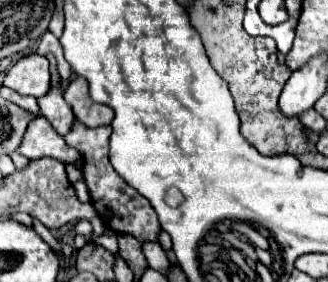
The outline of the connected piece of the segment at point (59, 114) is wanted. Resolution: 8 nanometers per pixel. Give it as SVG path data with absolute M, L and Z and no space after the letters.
M50 59L50 73L52 73L52 87L48 91L48 95L40 97L38 99L38 105L40 105L40 115L44 115L52 127L60 133L60 135L66 135L70 129L72 129L72 123L74 123L74 117L72 117L72 109L68 107L68 103L64 101L62 97L62 91L58 89L58 73L56 73L56 61Z

